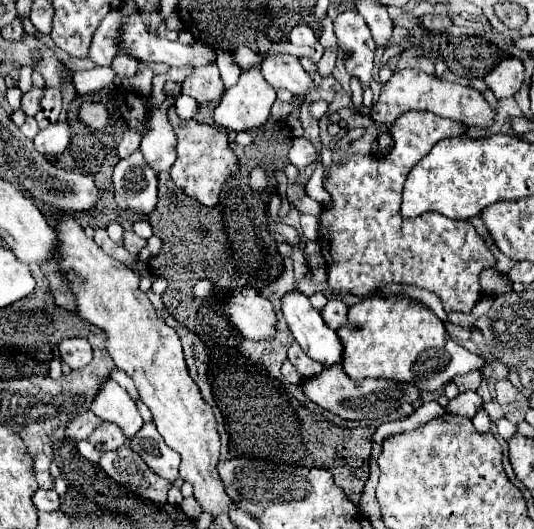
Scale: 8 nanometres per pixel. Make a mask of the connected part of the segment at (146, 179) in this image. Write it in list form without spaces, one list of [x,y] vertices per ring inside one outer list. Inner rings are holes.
[[[135,150],[117,162],[113,186],[119,208],[149,214],[157,204],[157,172],[147,166],[141,150]]]

